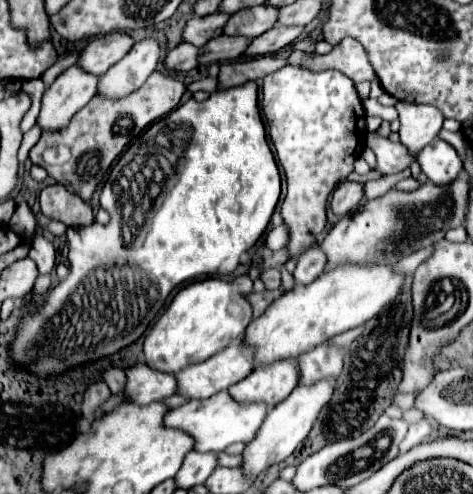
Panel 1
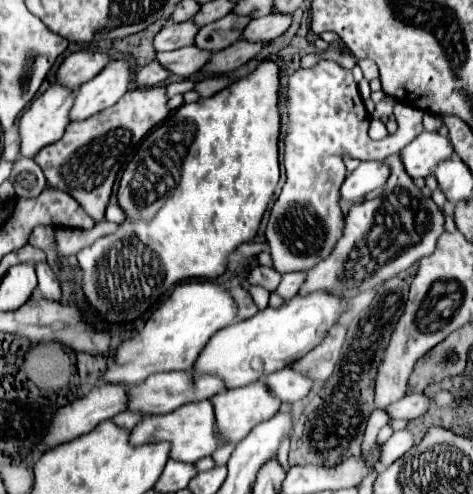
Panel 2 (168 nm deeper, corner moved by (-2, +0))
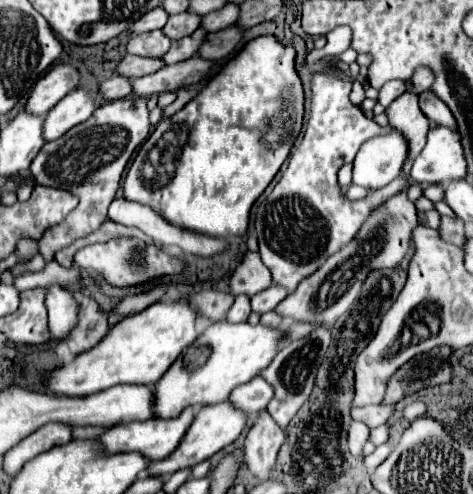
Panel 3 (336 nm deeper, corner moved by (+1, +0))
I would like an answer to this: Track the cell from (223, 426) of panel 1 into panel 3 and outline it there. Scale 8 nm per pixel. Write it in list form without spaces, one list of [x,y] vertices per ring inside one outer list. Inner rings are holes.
[[[186,408],[178,418],[170,418],[170,420],[162,420],[162,418],[152,418],[152,420],[144,420],[140,424],[132,422],[132,424],[118,424],[112,428],[106,428],[106,432],[102,436],[98,436],[96,440],[104,446],[104,452],[108,454],[120,454],[120,452],[140,452],[146,460],[162,460],[168,454],[172,454],[176,450],[176,446],[180,444],[182,436],[186,434],[188,426],[192,424],[194,418],[194,410]]]

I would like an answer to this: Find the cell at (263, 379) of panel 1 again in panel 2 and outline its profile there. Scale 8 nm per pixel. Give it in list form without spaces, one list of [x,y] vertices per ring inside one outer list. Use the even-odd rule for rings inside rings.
[[[263,380],[251,382],[251,384],[241,386],[241,388],[223,390],[217,396],[213,396],[211,402],[215,406],[217,430],[225,436],[227,442],[239,442],[241,438],[245,438],[251,432],[253,426],[275,416],[279,412],[279,406],[281,406],[281,400],[277,396],[271,396],[271,390],[267,388],[267,384]]]

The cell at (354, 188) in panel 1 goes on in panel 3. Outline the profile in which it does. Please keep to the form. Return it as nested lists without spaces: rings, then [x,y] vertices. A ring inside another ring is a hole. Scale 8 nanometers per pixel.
[[[396,128],[364,142],[354,158],[354,184],[368,190],[384,188],[400,176],[408,158],[408,140]]]

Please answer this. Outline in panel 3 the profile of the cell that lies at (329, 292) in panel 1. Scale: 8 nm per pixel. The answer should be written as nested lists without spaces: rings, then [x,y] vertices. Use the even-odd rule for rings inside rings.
[[[248,322],[242,324],[210,324],[198,338],[196,344],[190,344],[172,368],[158,380],[156,386],[152,386],[152,392],[156,392],[156,416],[172,418],[180,416],[180,412],[188,406],[208,406],[226,402],[230,392],[258,376],[260,370],[264,370],[276,352],[282,348],[282,330],[266,328],[262,324],[250,326]],[[212,346],[212,354],[210,354]]]

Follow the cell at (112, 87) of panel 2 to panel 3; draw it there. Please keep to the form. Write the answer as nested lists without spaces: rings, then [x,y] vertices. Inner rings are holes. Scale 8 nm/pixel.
[[[74,90],[56,104],[44,120],[44,140],[52,142],[76,124],[86,122],[94,112],[94,98],[86,90]]]

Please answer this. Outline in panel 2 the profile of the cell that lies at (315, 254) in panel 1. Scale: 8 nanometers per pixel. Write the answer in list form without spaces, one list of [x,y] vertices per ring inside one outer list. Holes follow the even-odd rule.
[[[287,272],[287,274],[283,274],[283,280],[281,280],[281,284],[279,284],[279,288],[275,292],[283,300],[289,300],[289,298],[293,298],[299,292],[303,280],[305,280],[303,272]]]

